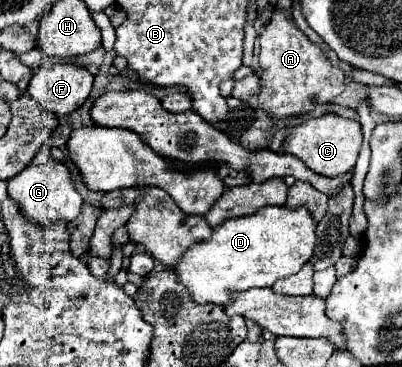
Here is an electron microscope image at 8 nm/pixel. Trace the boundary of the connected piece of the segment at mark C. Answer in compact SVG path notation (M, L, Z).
M326 113L322 117L308 119L302 125L296 125L284 141L284 151L302 159L314 173L320 173L324 177L340 177L354 169L362 139L362 125L358 121L340 117L336 113Z

